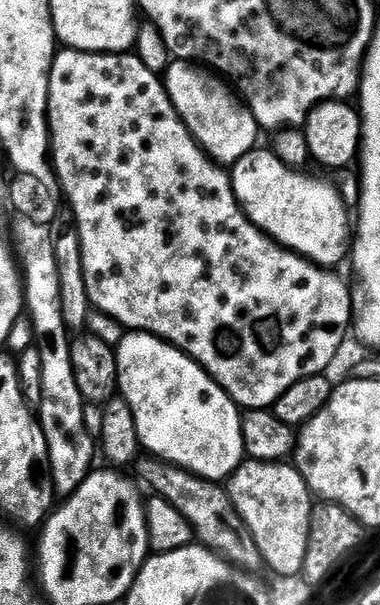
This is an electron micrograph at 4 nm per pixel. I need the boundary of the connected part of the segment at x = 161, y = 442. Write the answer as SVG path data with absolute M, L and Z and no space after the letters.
M125 333L124 339L114 349L118 360L118 394L126 400L126 404L130 404L139 445L151 457L181 466L207 482L223 483L231 479L232 473L246 458L242 440L242 410L234 399L189 354L153 334Z

